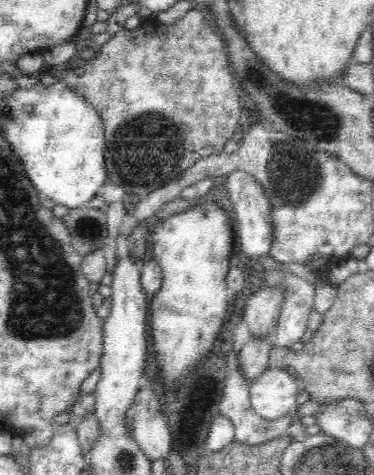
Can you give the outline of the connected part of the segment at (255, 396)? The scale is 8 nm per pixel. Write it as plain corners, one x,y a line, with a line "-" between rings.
288,368
264,370
250,382
250,402
262,420
278,420
298,412
298,380

